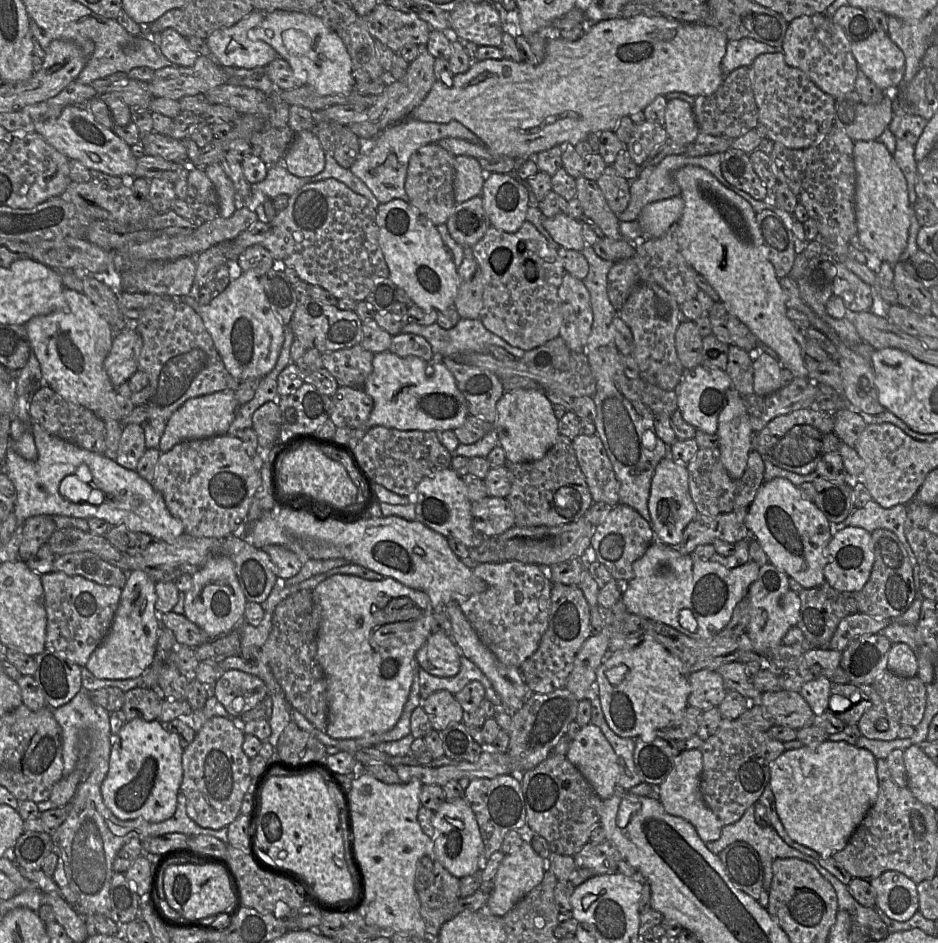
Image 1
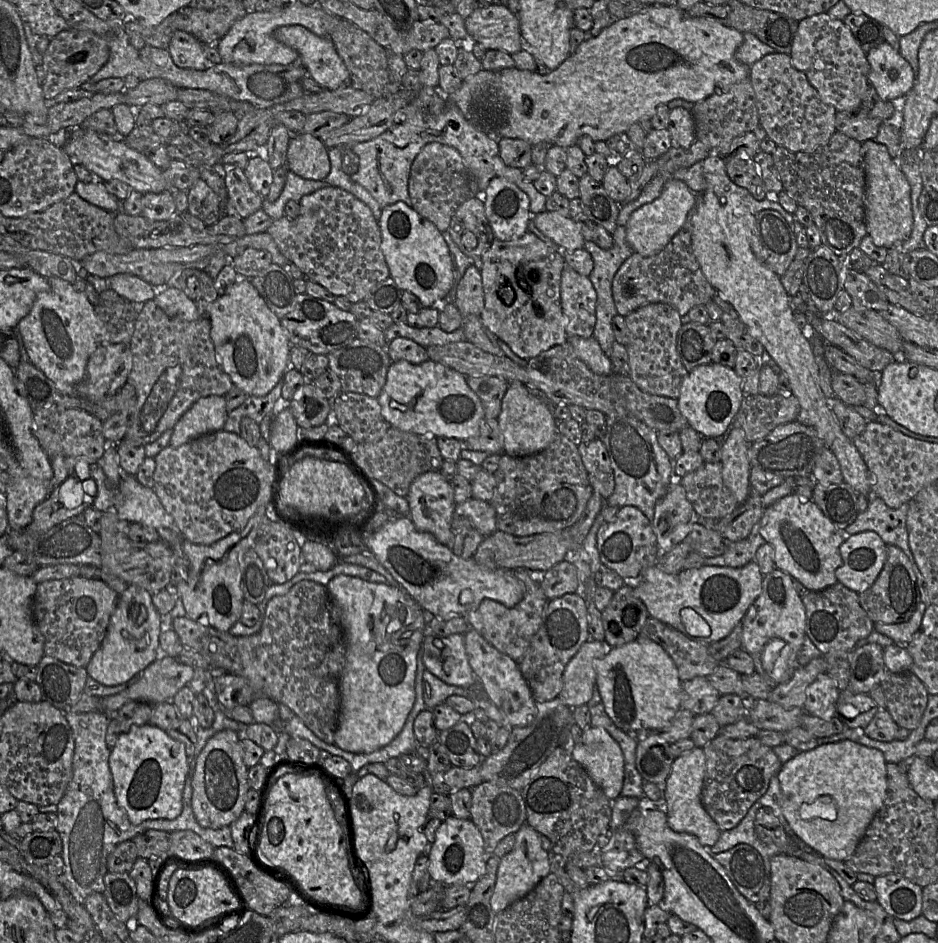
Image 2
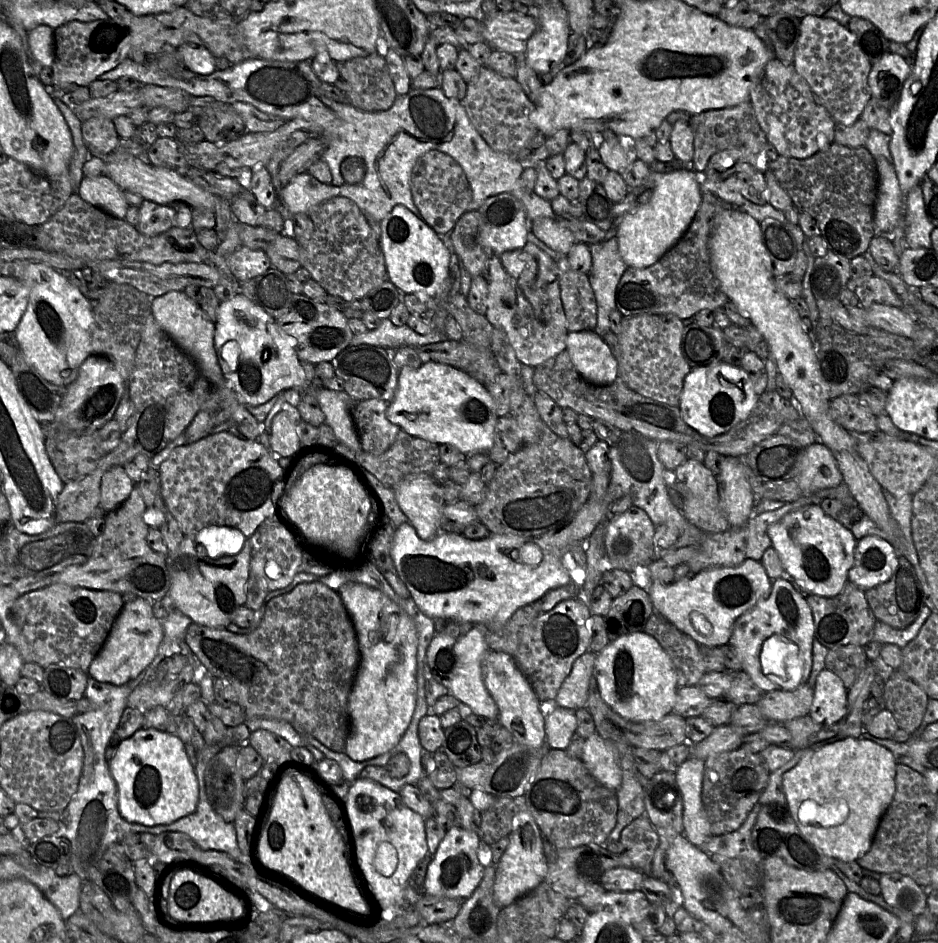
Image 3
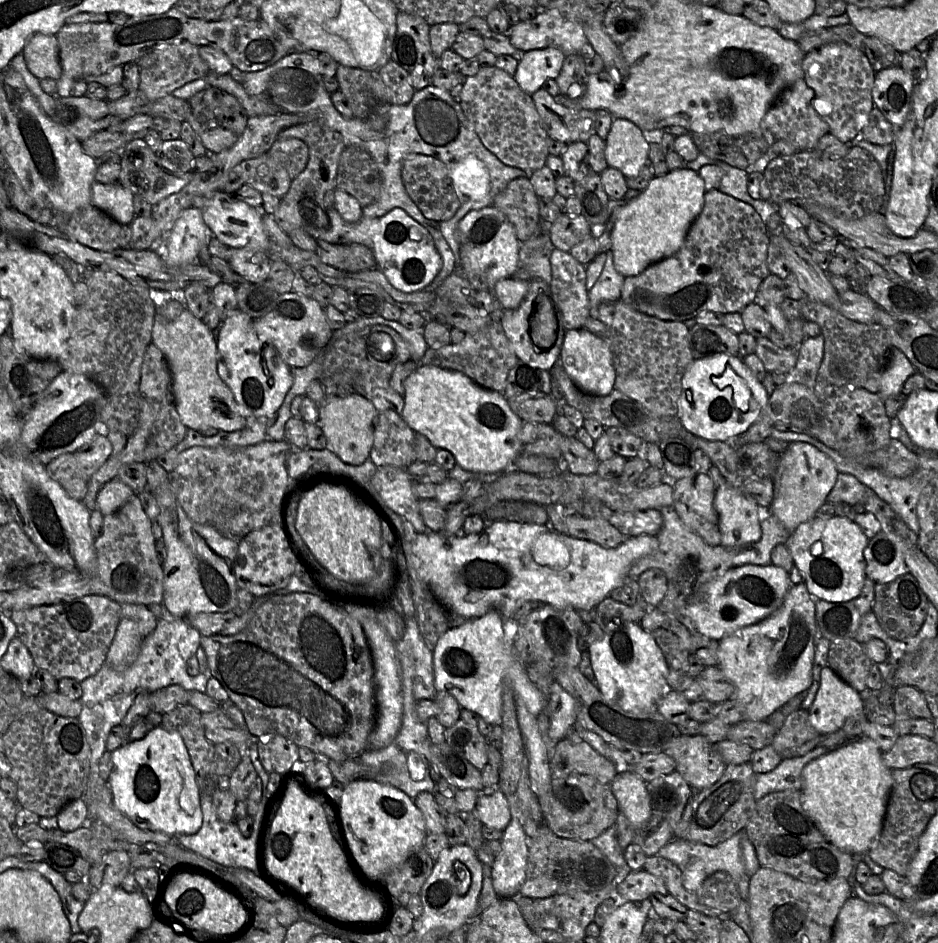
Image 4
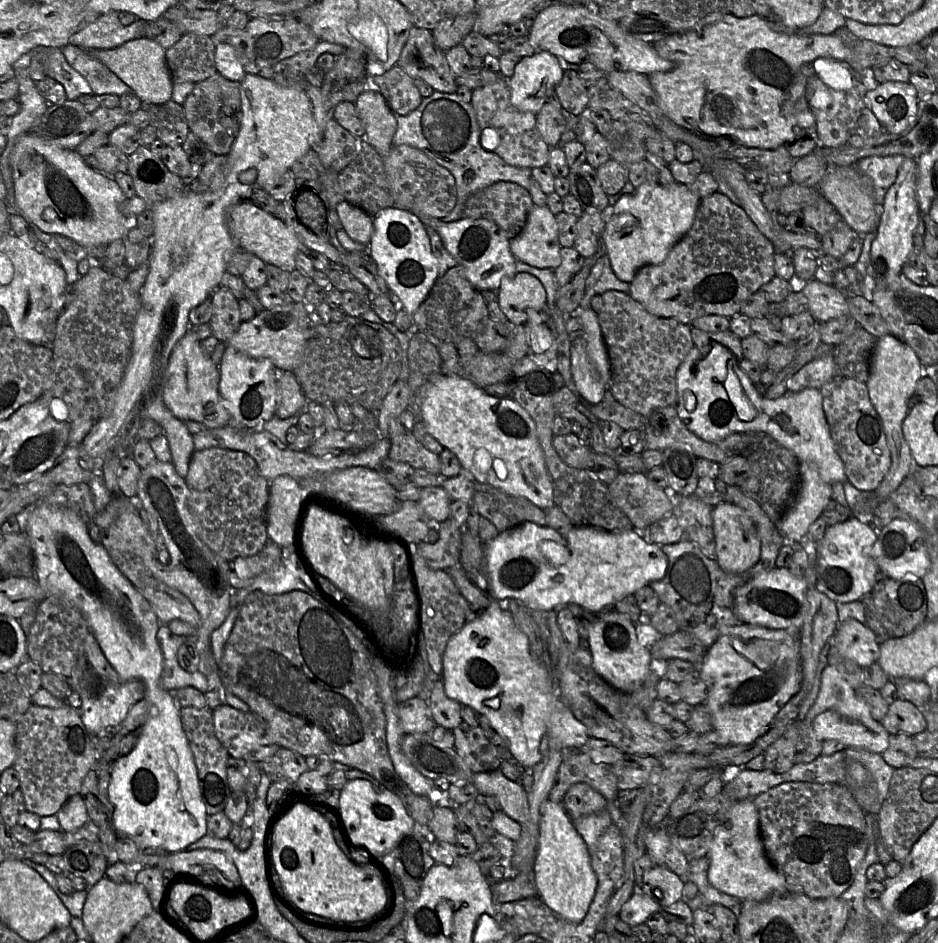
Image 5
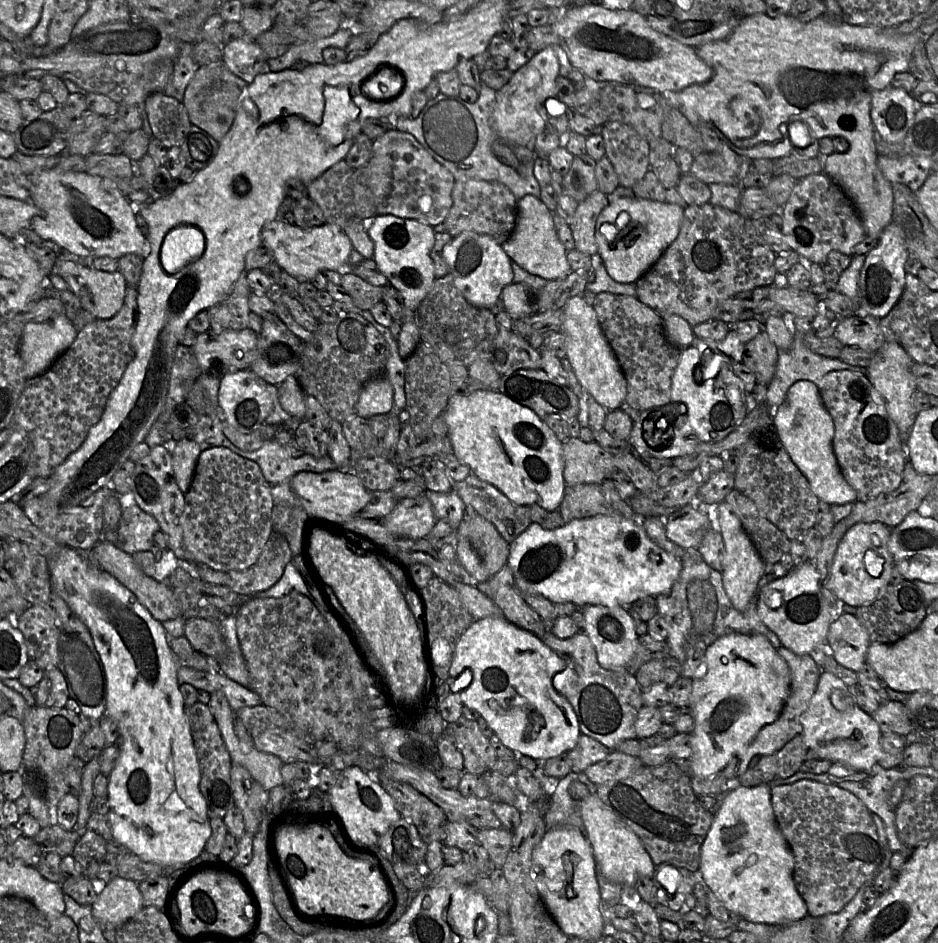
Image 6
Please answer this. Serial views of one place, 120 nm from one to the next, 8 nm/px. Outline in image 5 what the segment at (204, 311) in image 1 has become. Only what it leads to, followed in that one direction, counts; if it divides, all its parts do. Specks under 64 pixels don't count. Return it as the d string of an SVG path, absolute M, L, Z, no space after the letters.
M226 345L219 365L219 392L235 425L244 430L257 430L274 416L279 374L270 360L251 358Z

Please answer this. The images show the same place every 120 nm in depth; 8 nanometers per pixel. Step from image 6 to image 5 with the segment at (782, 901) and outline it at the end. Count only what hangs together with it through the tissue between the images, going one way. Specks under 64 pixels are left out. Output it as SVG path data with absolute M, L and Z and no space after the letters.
M753 799L738 800L732 805L726 820L715 830L708 859L710 884L741 901L763 901L775 893L788 892L785 877L765 855L759 831L759 815Z

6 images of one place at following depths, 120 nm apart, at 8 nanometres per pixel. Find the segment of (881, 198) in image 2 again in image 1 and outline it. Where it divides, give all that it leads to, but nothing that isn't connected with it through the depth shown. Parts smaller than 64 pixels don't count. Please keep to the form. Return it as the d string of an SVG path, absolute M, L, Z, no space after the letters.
M876 140L854 142L856 171L855 216L863 246L880 262L895 264L905 250L910 227L908 187L887 147Z

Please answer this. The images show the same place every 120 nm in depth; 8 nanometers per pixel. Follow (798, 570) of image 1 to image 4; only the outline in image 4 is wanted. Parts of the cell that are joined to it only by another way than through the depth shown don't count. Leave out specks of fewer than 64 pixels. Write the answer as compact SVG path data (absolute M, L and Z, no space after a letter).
M814 517L800 524L785 545L813 598L846 603L856 598L863 588L866 579L863 553L868 543L869 539L855 521L845 517Z

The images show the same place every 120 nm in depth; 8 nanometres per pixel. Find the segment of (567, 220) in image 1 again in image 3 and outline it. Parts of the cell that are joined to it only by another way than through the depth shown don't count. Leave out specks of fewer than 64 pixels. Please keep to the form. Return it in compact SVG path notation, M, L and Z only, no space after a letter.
M537 218L531 221L530 230L533 234L560 255L569 253L576 243L573 232L562 226L555 218Z

